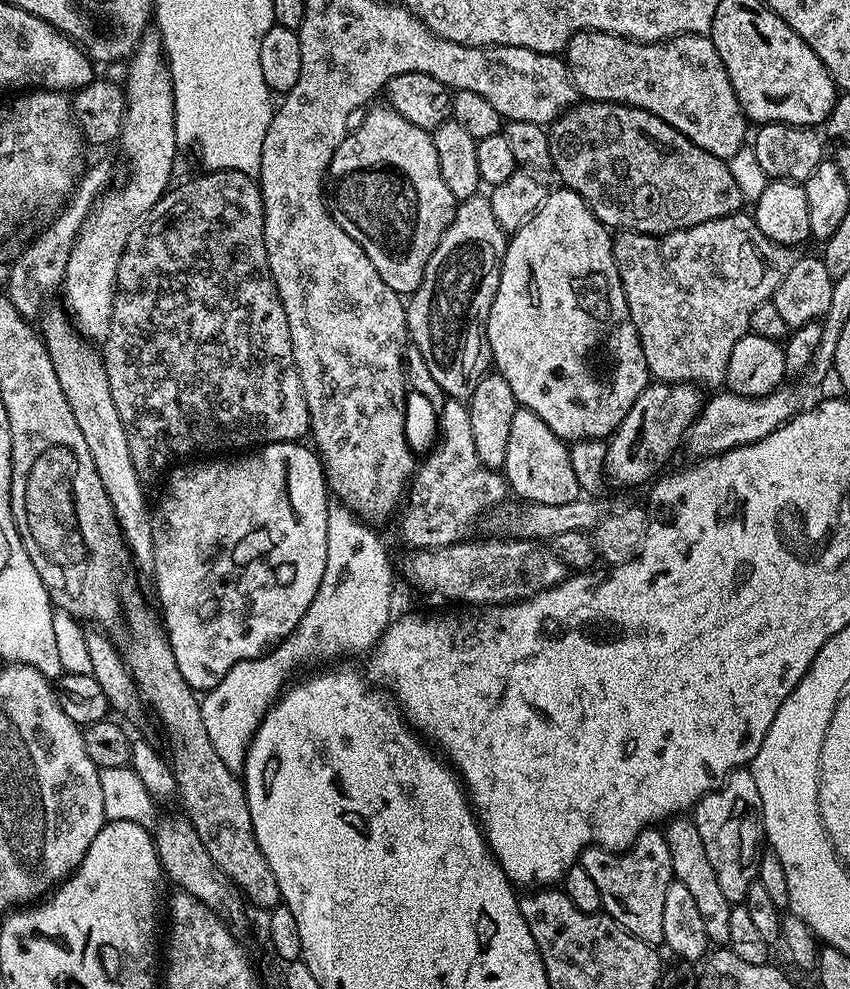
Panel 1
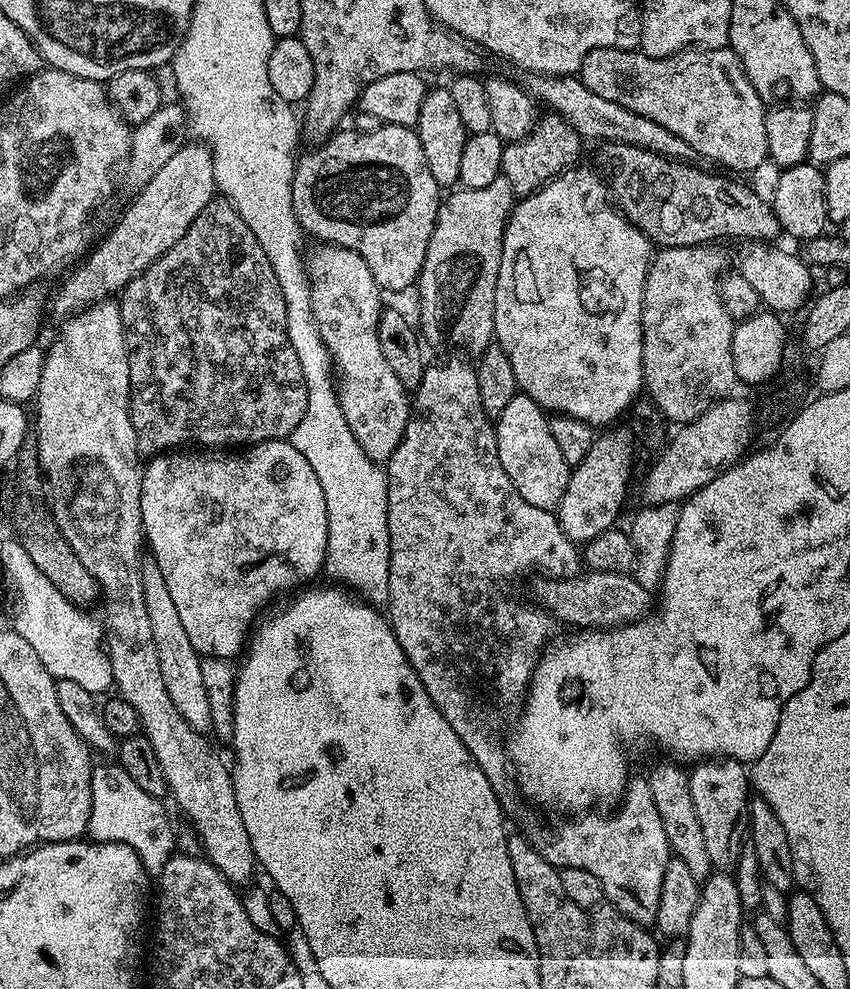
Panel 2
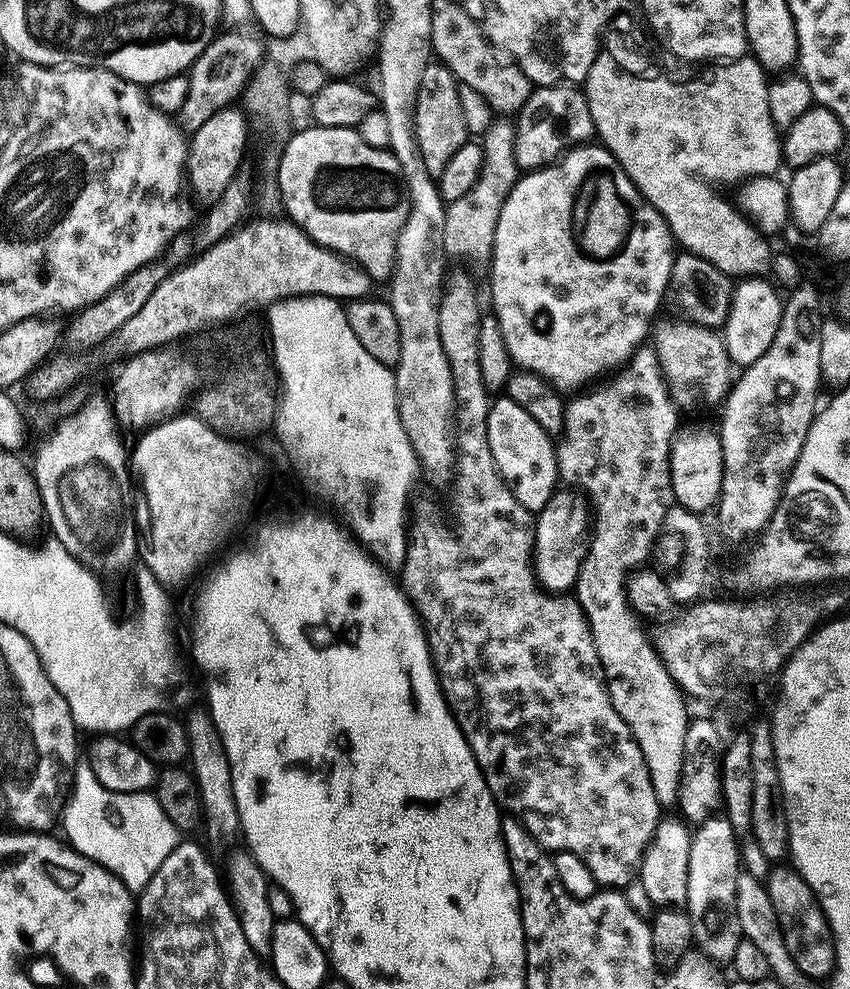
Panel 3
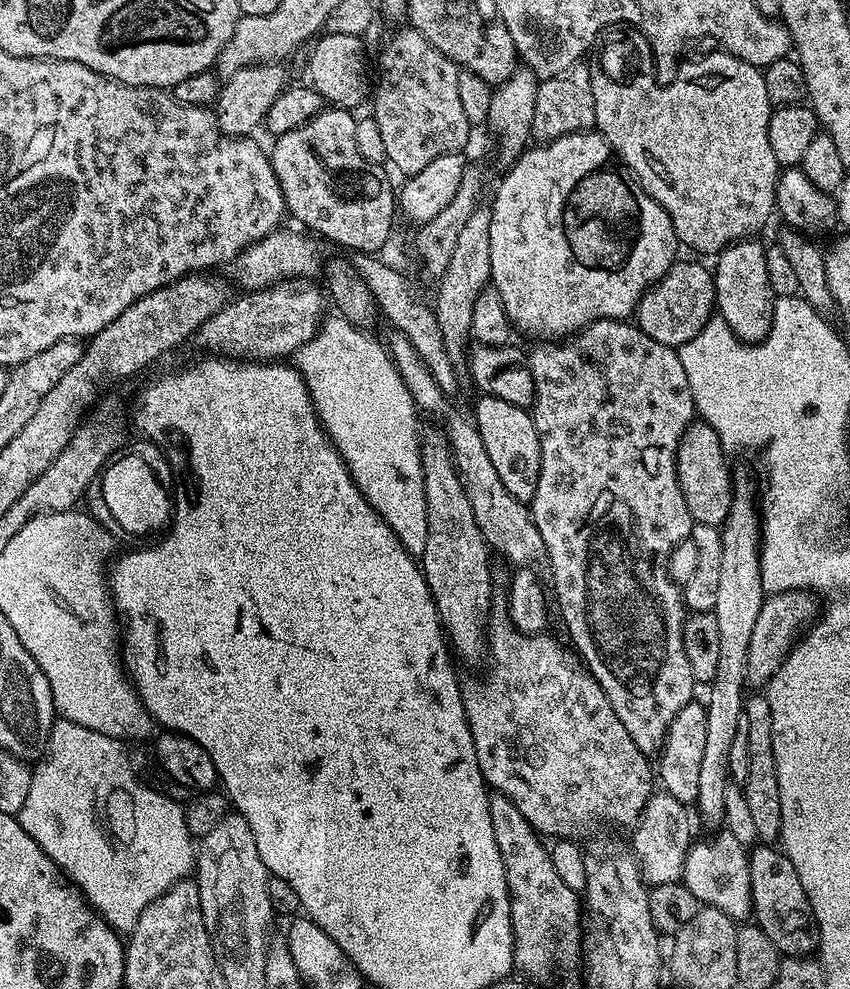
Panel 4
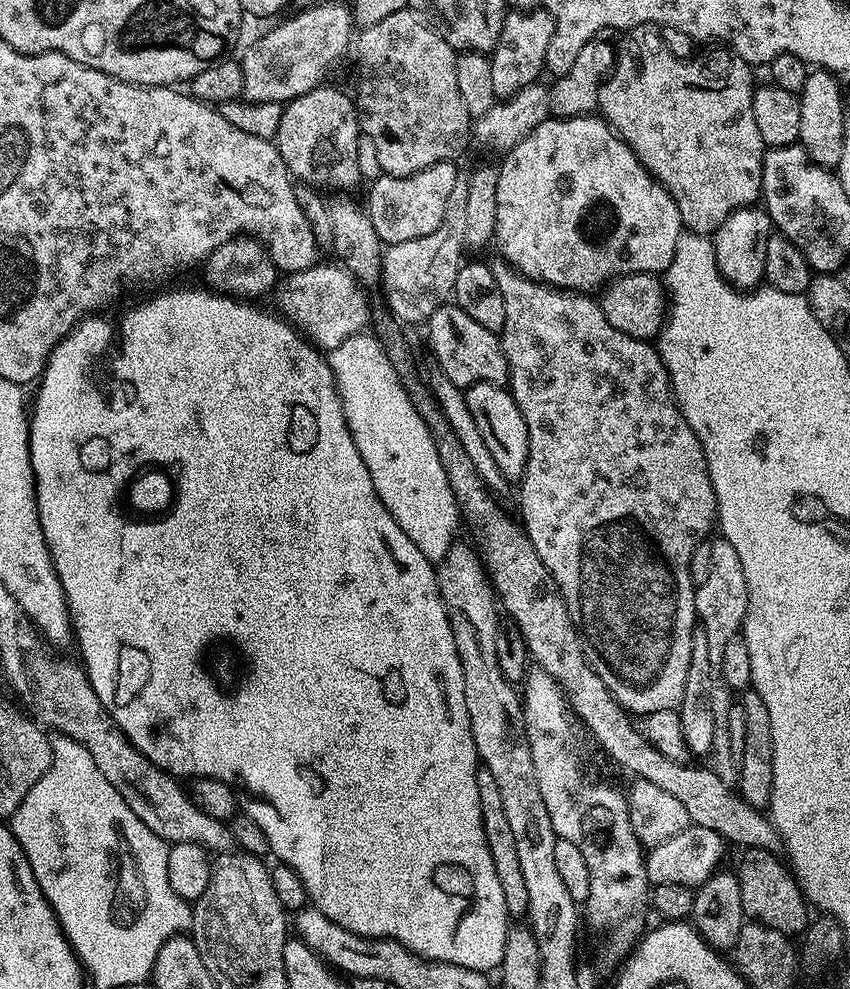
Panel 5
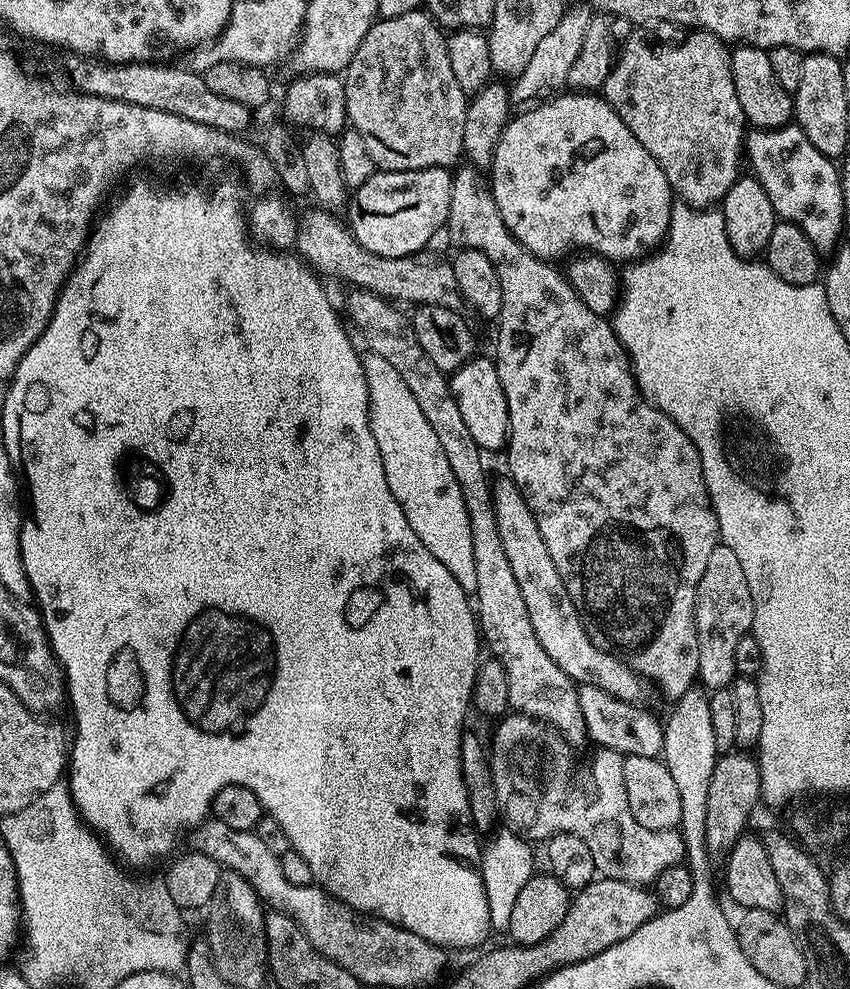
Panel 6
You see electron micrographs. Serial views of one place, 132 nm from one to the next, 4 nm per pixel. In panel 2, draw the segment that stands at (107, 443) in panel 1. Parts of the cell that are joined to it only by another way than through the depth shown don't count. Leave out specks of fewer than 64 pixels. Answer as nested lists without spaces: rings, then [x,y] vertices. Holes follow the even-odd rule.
[[[148,554],[140,561],[142,574],[142,590],[146,598],[146,615],[150,617],[150,634],[154,634],[154,650],[158,654],[158,666],[162,670],[162,683],[166,686],[166,694],[170,694],[170,702],[174,702],[178,714],[190,722],[196,732],[207,733],[212,723],[212,694],[204,685],[205,665],[199,652],[190,646],[190,637],[186,634],[186,626],[182,626],[182,618],[178,618],[178,610],[174,607],[174,598],[170,598],[170,590],[166,590],[166,578],[162,578],[162,570],[158,562]]]

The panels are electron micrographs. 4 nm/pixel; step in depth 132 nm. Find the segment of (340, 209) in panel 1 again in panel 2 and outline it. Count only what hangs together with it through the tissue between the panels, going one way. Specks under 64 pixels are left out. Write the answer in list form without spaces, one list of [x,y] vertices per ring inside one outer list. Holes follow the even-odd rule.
[[[382,124],[373,132],[358,132],[355,130],[337,131],[327,137],[323,142],[317,143],[313,152],[308,152],[304,157],[295,161],[292,169],[292,209],[296,215],[296,221],[301,229],[313,236],[313,241],[326,244],[336,244],[339,248],[349,248],[358,253],[370,268],[370,274],[380,283],[381,289],[388,292],[404,292],[408,287],[415,285],[420,279],[420,271],[426,258],[426,250],[430,246],[430,234],[436,225],[436,215],[442,203],[442,189],[438,182],[434,182],[434,174],[430,174],[430,168],[426,166],[426,156],[422,154],[422,144],[415,131],[406,126],[397,124]]]

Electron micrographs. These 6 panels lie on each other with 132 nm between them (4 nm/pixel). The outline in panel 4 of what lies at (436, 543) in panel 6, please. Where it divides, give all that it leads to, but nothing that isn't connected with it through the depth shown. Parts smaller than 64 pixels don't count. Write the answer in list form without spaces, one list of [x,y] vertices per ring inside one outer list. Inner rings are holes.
[[[342,318],[335,319],[325,319],[321,323],[320,329],[317,330],[316,336],[310,338],[310,342],[306,342],[297,349],[294,353],[294,366],[299,370],[301,378],[306,382],[312,404],[316,408],[316,419],[320,421],[322,427],[324,427],[324,433],[332,439],[332,444],[338,450],[338,454],[346,462],[346,466],[352,475],[352,481],[356,483],[358,490],[366,498],[366,502],[370,502],[372,509],[386,521],[390,526],[390,530],[394,530],[398,542],[402,542],[402,546],[410,555],[419,558],[426,550],[426,486],[424,485],[424,470],[422,468],[422,458],[420,457],[422,427],[420,428],[419,422],[416,421],[416,416],[418,417],[417,406],[410,398],[410,390],[406,390],[406,382],[402,382],[394,362],[389,358],[387,347],[381,341],[379,344],[372,337],[372,334],[367,331],[355,328],[354,325]]]

